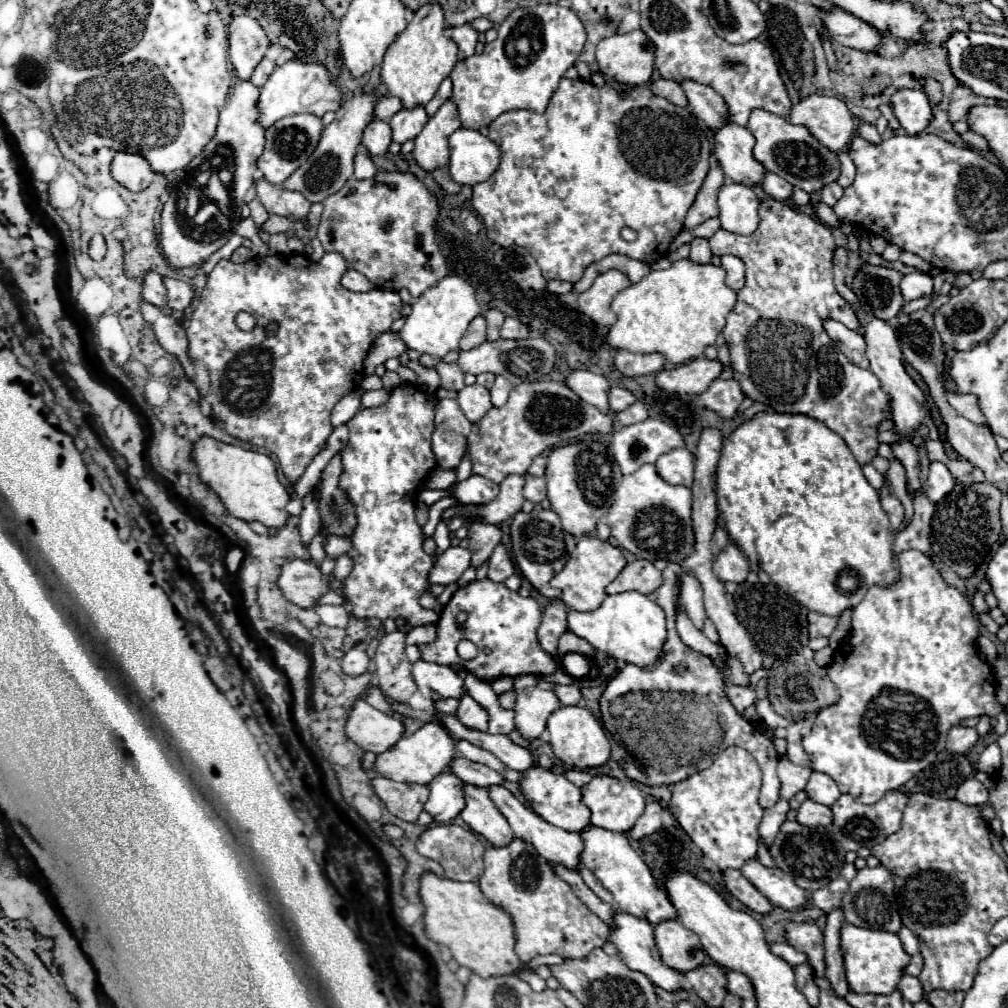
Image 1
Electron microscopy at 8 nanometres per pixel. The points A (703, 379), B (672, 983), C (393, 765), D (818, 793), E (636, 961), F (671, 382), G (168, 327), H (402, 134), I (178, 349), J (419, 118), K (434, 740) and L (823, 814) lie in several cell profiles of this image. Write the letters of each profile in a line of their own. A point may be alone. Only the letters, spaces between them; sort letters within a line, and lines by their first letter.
A F
B E
C K
D
G I
H J
L

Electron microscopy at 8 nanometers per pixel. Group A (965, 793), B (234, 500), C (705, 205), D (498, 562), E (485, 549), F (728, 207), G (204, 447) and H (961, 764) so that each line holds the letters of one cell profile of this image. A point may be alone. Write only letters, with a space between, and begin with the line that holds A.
A
B G
C
D
E
F
H

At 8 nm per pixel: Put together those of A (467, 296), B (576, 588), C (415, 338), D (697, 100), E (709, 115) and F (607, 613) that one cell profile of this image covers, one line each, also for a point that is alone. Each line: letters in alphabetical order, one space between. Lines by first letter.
A C
B
D E
F

